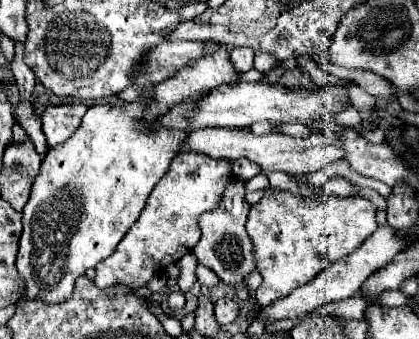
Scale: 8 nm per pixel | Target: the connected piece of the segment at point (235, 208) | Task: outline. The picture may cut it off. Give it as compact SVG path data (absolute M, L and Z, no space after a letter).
M232 179L230 187L222 195L222 203L218 209L200 215L200 229L202 237L192 249L192 253L198 257L200 265L210 267L222 283L230 287L240 287L244 283L244 277L256 271L254 267L254 245L250 243L250 235L246 235L246 217L248 217L250 205L244 199L244 181Z

